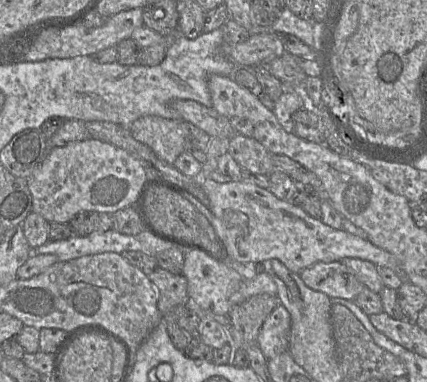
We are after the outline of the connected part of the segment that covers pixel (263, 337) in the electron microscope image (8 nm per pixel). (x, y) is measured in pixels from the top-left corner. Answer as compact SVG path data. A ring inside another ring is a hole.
M280 302L263 322L256 340L267 360L288 351L290 329L290 314Z

